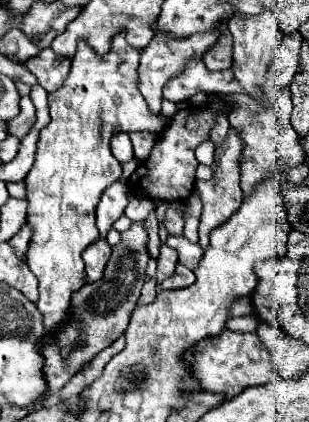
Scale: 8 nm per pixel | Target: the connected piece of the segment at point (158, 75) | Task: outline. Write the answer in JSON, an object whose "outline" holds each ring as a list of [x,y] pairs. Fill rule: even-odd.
{"outline":[[[217,31],[211,35],[193,35],[189,39],[169,39],[169,35],[161,35],[161,39],[153,39],[141,53],[139,63],[139,89],[143,97],[147,99],[151,111],[159,111],[163,100],[163,85],[169,81],[169,77],[177,75],[189,57],[201,57],[209,45],[217,41]]]}

